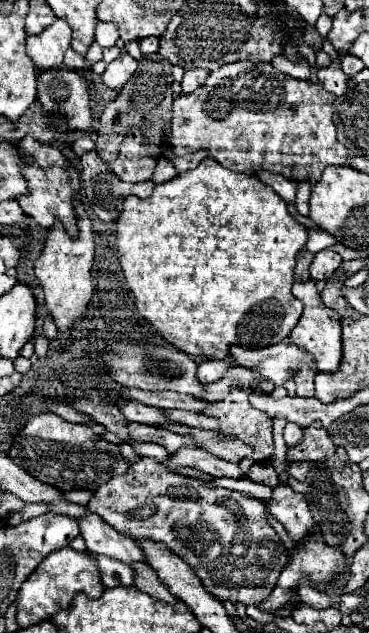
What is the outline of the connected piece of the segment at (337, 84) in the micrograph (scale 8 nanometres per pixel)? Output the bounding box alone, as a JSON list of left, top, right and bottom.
[317,61,347,95]

